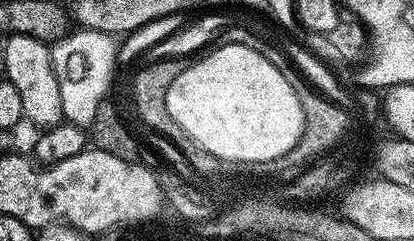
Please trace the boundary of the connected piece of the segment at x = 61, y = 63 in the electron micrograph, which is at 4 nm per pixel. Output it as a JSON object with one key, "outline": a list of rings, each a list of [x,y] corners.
{"outline":[[[92,29],[68,32],[50,46],[51,65],[61,87],[61,107],[68,122],[90,126],[97,115],[99,104],[108,100],[111,80],[117,66],[117,41],[110,33],[98,33]]]}

